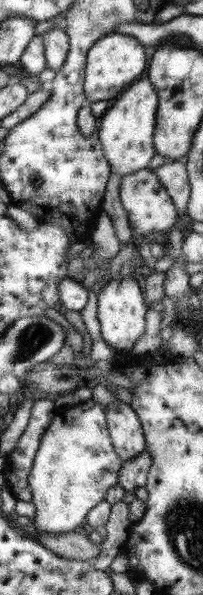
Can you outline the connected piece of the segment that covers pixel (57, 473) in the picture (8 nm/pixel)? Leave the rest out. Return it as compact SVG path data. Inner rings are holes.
M93 398L76 405L76 408L81 408L79 416L69 416L69 408L57 411L59 422L63 418L63 428L49 425L32 466L31 488L35 505L35 518L32 520L39 535L75 531L120 480L119 468L123 463L111 446L106 410Z

